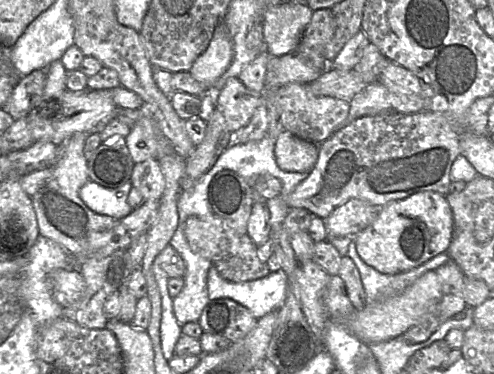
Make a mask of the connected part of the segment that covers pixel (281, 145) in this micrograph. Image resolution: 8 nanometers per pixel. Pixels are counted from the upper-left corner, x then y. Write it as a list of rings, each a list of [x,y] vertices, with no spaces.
[[[284,131],[276,140],[275,158],[283,171],[310,173],[318,157],[318,144],[301,139],[289,131]]]

